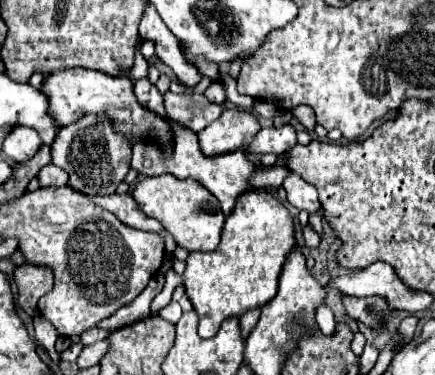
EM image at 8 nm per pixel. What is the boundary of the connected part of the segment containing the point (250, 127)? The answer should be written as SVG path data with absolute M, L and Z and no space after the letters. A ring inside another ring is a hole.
M224 109L224 113L198 133L204 155L222 155L236 149L246 149L252 137L260 131L260 123L252 111Z

